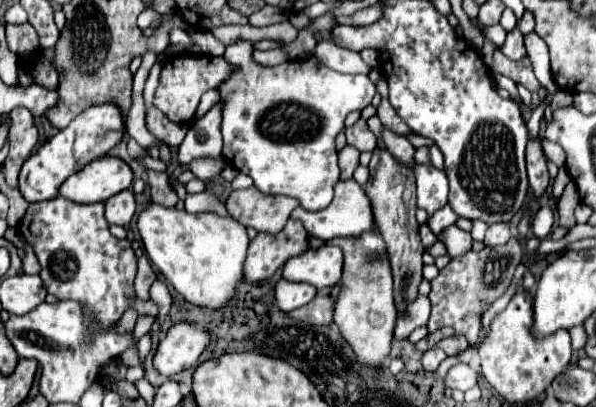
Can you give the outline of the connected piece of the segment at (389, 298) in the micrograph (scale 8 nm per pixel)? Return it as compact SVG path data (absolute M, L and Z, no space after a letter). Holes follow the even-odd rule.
M375 229L373 233L365 233L361 241L331 239L327 244L341 247L345 255L343 289L335 303L333 321L337 323L341 335L353 347L359 363L371 369L381 367L389 357L389 349L393 341L393 319L397 313L393 303L393 277L391 277L385 243L379 237L379 231ZM369 255L381 255L381 261L369 263Z

